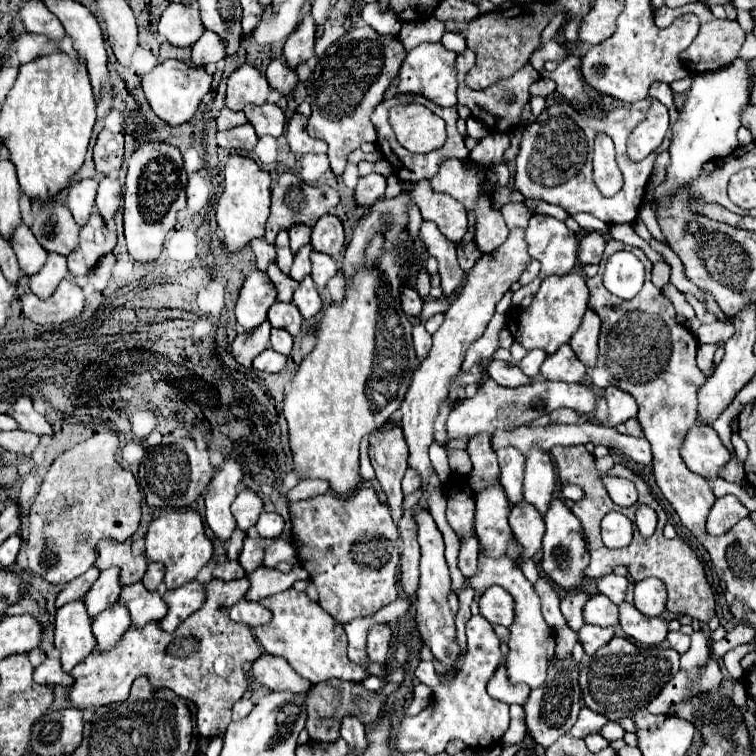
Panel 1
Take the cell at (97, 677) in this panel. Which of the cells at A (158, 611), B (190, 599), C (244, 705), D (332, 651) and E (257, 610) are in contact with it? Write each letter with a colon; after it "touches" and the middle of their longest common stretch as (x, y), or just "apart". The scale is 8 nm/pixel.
A: touches (145, 624)
B: touches (185, 618)
C: touches (232, 707)
D: touches (257, 640)
E: touches (235, 620)

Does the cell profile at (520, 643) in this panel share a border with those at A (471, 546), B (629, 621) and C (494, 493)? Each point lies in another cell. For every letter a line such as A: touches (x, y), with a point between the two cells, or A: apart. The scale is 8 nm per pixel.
A: touches (477, 566)
B: apart
C: touches (492, 556)

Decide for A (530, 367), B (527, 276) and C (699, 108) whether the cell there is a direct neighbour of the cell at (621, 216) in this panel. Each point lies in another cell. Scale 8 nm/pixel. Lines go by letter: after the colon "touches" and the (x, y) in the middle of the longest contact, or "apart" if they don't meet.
A: apart
B: apart
C: touches (671, 139)

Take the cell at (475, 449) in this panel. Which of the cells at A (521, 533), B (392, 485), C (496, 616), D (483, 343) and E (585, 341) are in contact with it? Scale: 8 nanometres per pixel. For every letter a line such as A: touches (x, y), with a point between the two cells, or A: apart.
A: apart
B: apart
C: apart
D: apart
E: apart

